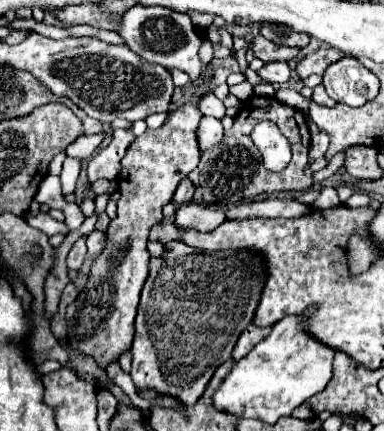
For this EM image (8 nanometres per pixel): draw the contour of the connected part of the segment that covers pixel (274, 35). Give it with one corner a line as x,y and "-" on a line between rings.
266,22
266,26
260,26
260,34
274,44
290,46
290,48
298,48
298,50
302,50
310,42
308,34
298,34
298,32
290,30
290,26
274,26
270,22

